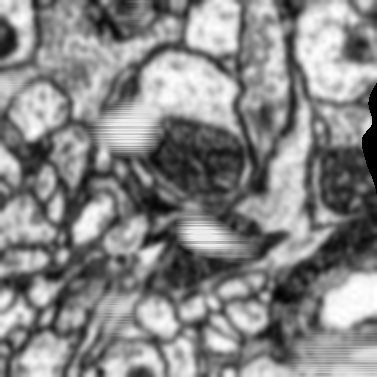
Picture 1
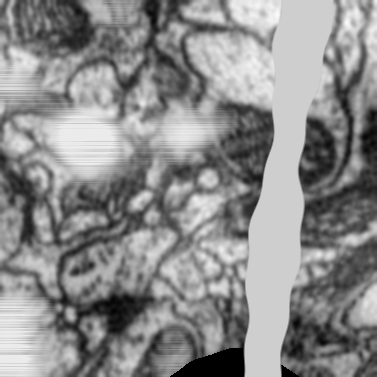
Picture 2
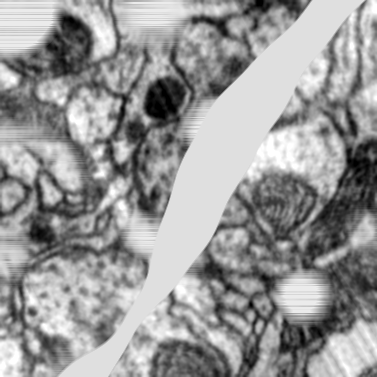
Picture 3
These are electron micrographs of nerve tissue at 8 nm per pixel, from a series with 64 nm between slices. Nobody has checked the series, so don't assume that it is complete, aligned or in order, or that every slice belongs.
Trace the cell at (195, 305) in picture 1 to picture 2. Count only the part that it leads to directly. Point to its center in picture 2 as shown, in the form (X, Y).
(208, 262)

